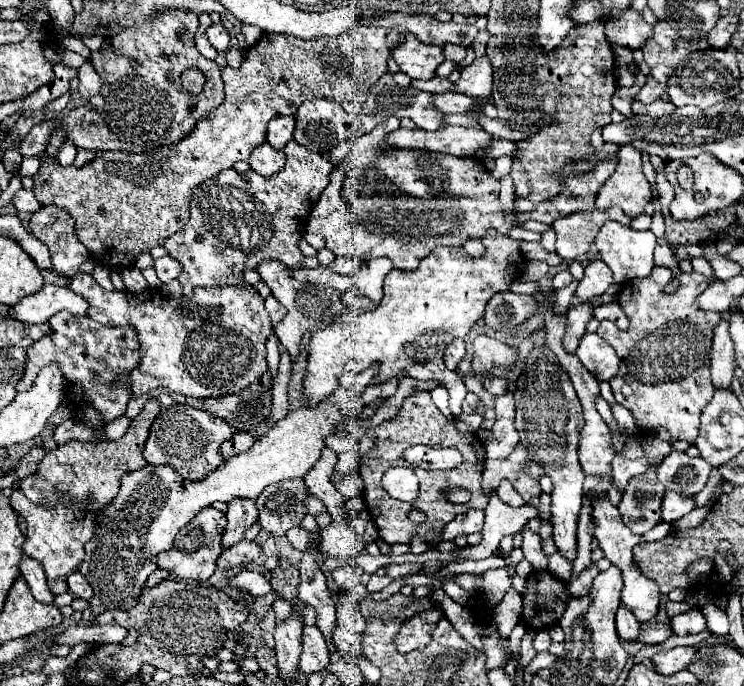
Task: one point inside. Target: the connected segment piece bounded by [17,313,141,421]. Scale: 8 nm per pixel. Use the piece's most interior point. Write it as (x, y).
(91, 355)

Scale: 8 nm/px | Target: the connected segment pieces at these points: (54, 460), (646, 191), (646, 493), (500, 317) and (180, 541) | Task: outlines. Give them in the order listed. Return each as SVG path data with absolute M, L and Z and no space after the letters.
M149 399L141 413L131 421L125 435L117 441L101 441L101 443L81 443L81 441L69 441L65 445L55 447L49 451L43 461L39 463L39 469L21 481L21 491L27 499L35 503L51 503L51 493L67 493L69 497L83 499L87 495L93 495L95 505L91 509L99 509L113 501L117 497L117 491L121 487L121 477L125 473L143 469L147 465L143 457L143 445L149 437L149 429L153 425L153 419L159 415L161 403L157 399Z
M621 147L613 175L597 193L597 209L609 209L611 205L617 205L629 217L637 217L645 211L649 199L651 187L643 175L641 153L637 153L637 149Z
M649 471L629 479L619 505L619 513L631 533L645 535L663 521L661 503L663 497L659 497L659 479L653 471Z
M499 291L485 307L483 323L493 331L507 331L521 325L537 311L537 303L529 295Z
M205 507L201 509L189 525L183 527L183 531L175 537L173 549L169 553L161 553L157 565L159 569L169 569L173 575L181 579L193 579L193 581L207 581L215 569L217 569L217 557L221 555L221 537L225 531L227 519L225 513Z

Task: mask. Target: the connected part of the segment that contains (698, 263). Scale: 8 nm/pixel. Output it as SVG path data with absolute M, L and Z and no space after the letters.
M693 257L691 259L691 263L693 263L693 269L697 271L697 273L701 273L703 277L715 277L713 275L713 269L711 269L711 265L709 265L709 261L705 259L705 257Z

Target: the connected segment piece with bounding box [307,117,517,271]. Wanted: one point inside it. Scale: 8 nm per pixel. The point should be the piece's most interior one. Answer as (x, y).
(366, 211)

